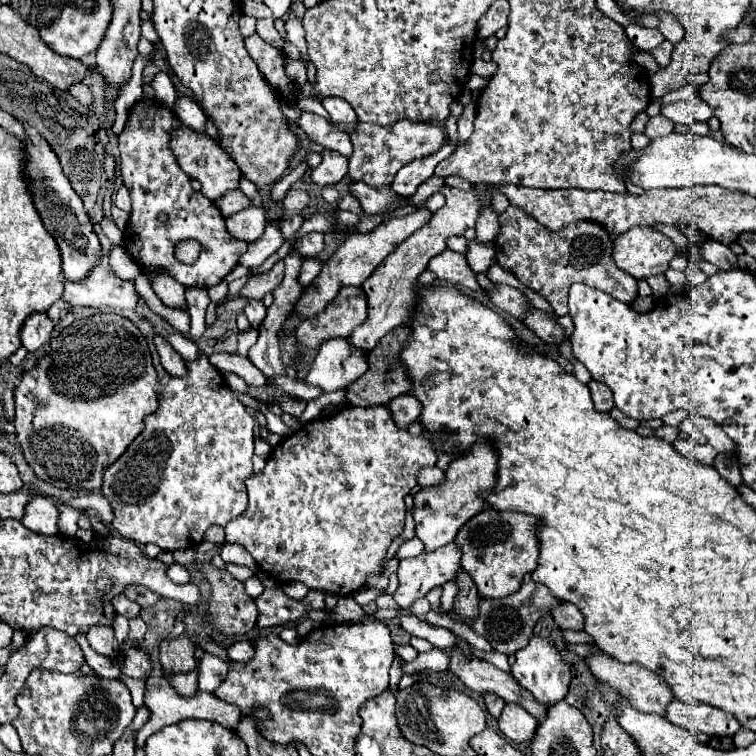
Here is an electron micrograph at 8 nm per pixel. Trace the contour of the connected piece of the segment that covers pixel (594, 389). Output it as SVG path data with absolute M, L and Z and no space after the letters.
M591 380L587 386L591 388L591 396L593 396L597 412L609 412L615 406L613 404L613 392L611 392L611 388L607 384Z

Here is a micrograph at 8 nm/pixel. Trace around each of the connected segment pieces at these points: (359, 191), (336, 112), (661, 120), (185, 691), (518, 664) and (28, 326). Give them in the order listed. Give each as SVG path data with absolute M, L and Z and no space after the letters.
M349 184L351 194L361 202L363 210L367 214L379 214L379 212L387 212L391 208L395 208L395 204L401 200L401 196L397 196L391 186L385 188L369 188L367 184Z
M325 98L325 100L321 100L321 104L327 110L327 114L329 114L333 124L351 124L351 122L357 122L357 114L353 112L351 104L347 104L347 100Z
M663 114L649 118L647 126L645 126L645 136L647 138L659 138L659 136L667 136L673 132L673 122L667 120Z
M197 670L189 672L189 674L175 674L169 678L171 686L181 694L181 696L193 696L193 692L197 692Z
M531 636L531 642L523 650L519 650L515 656L517 656L517 660L511 666L511 676L525 690L529 690L539 704L553 706L555 702L561 702L567 696L569 682L571 682L571 672L569 672L569 666L563 664L561 654L555 650L551 640L539 638L539 636Z
M37 312L25 320L25 326L21 330L21 342L29 352L39 350L51 336L53 322L47 318L45 312Z

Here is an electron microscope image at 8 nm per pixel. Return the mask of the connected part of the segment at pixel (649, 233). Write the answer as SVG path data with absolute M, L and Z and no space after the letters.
M651 226L629 228L615 238L615 264L637 280L663 274L677 256L675 244Z

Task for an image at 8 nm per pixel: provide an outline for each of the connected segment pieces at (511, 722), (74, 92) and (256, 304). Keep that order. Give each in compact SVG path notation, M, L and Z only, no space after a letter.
M505 704L497 724L499 730L513 742L529 742L537 730L537 718L517 704Z
M77 82L77 84L71 84L69 86L69 94L71 96L75 96L81 104L85 104L85 106L89 106L91 102L93 102L93 96L91 96L91 90L83 84L83 82Z
M249 300L249 304L245 306L245 316L253 328L259 328L259 324L263 324L265 312L267 312L267 308L263 306L261 300Z

